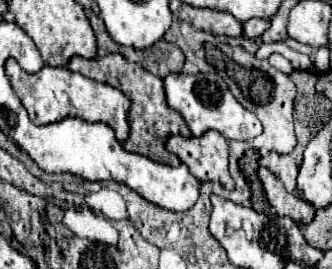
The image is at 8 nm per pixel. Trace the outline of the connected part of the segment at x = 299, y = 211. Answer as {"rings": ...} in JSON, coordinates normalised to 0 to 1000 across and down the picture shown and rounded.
{"rings":[[[783,621],[783,628],[777,628],[777,658],[783,658],[789,688],[795,688],[807,755],[831,777],[831,792],[837,792],[843,807],[873,807],[873,814],[883,814],[904,844],[928,836],[928,829],[946,814],[952,777],[946,777],[934,755],[922,755],[916,740],[904,740],[898,717],[892,717],[892,725],[886,725],[886,717],[867,717],[867,710],[855,703],[855,688],[843,680],[843,665],[837,665],[819,636]]]}

